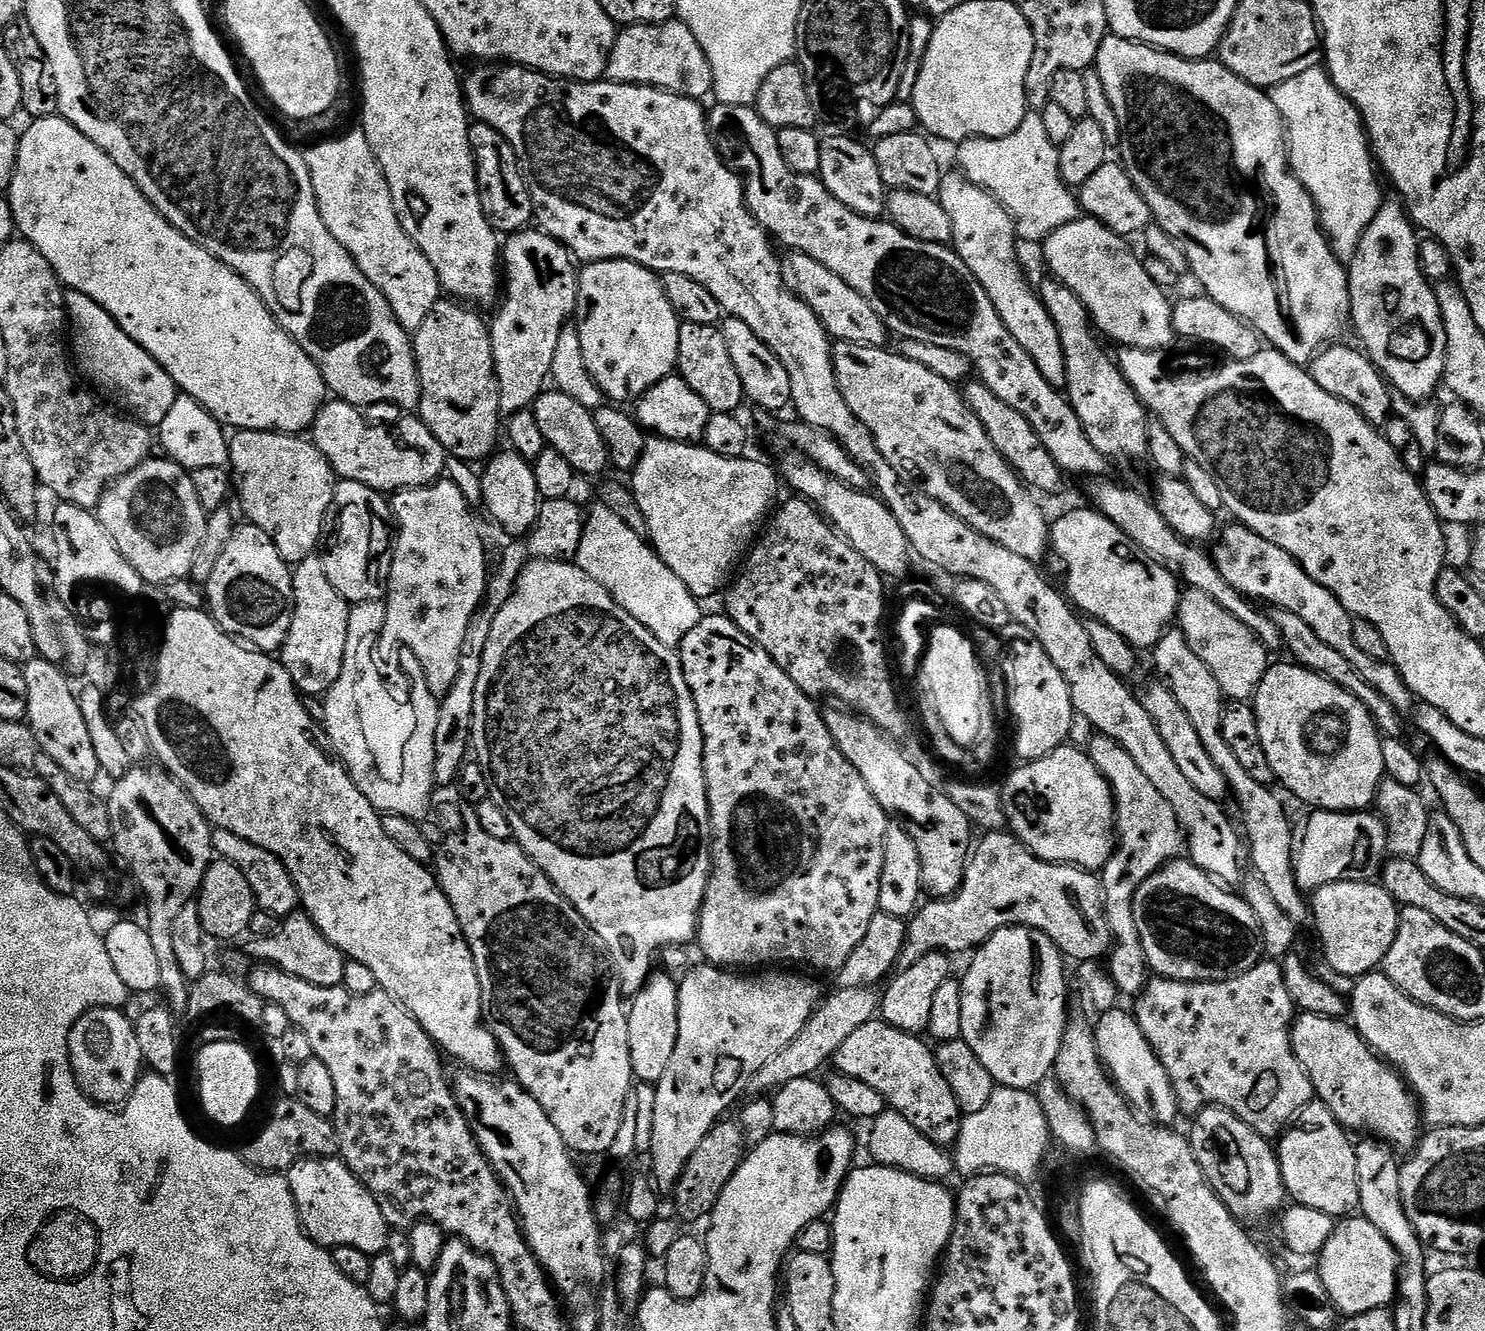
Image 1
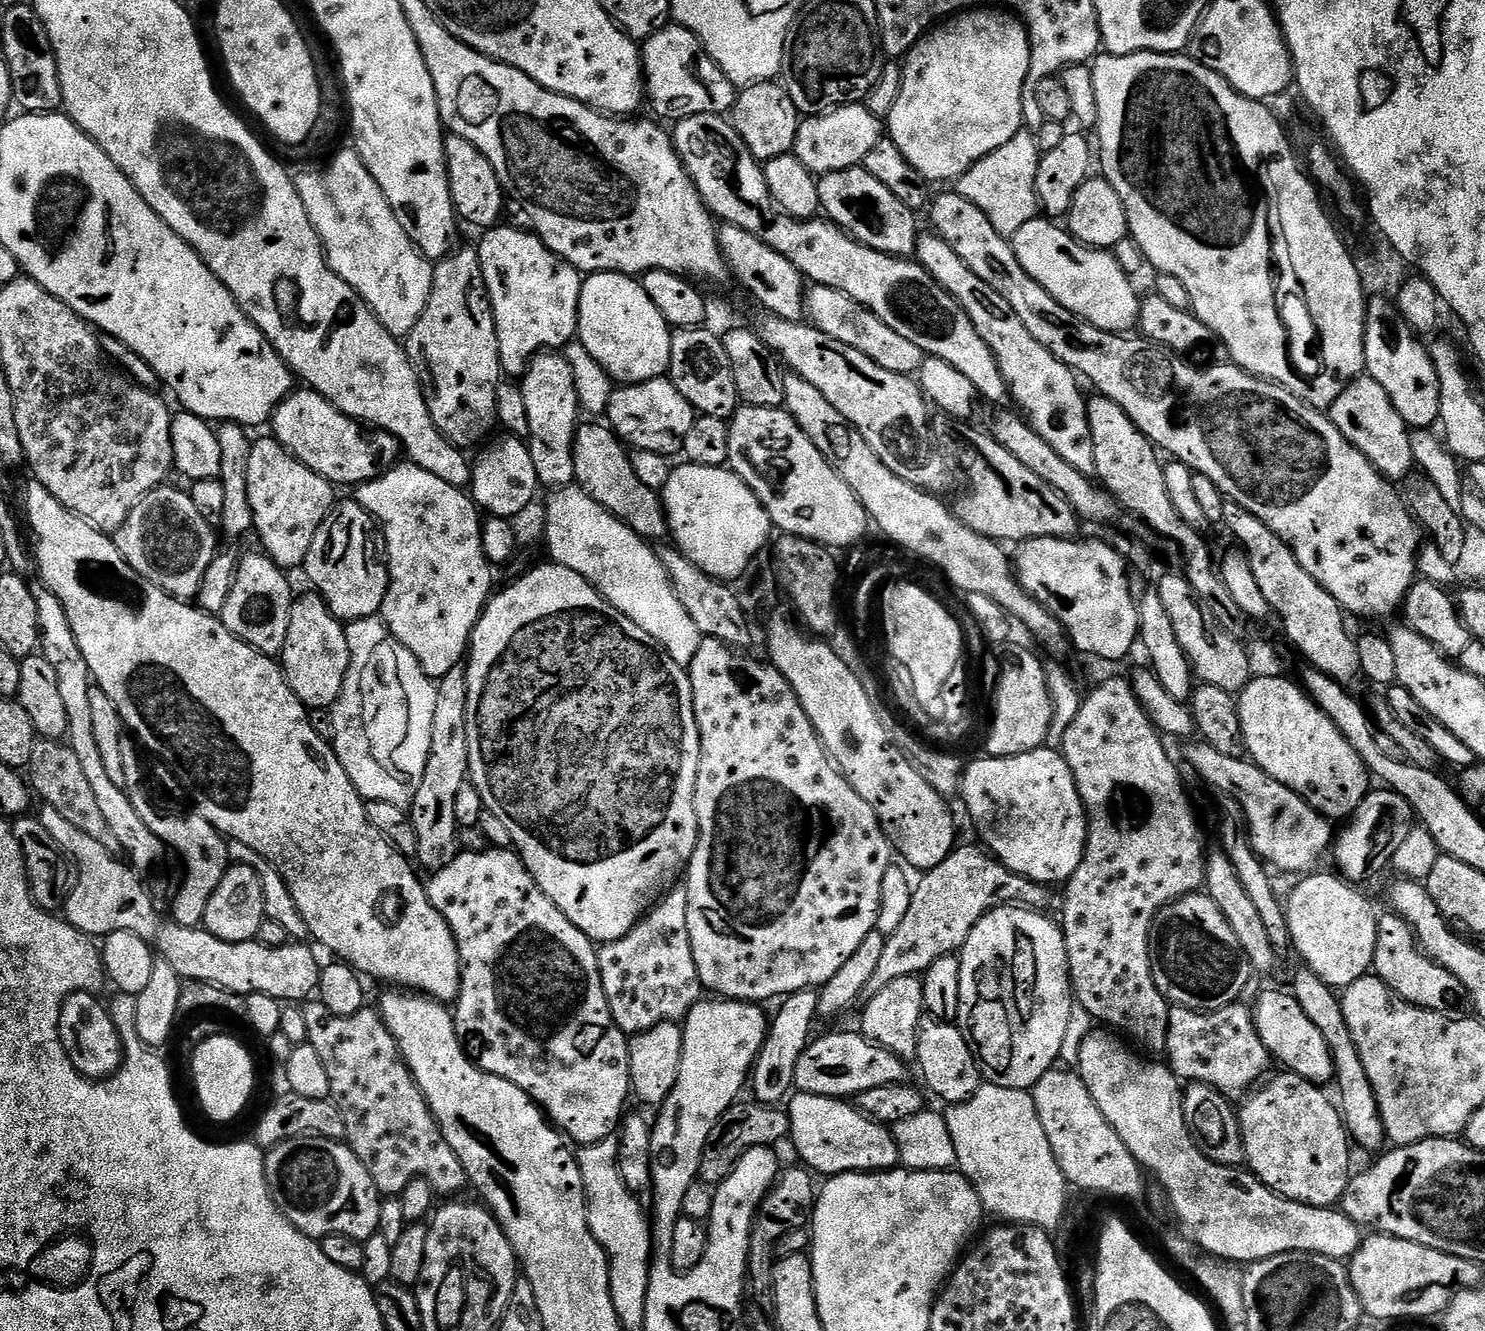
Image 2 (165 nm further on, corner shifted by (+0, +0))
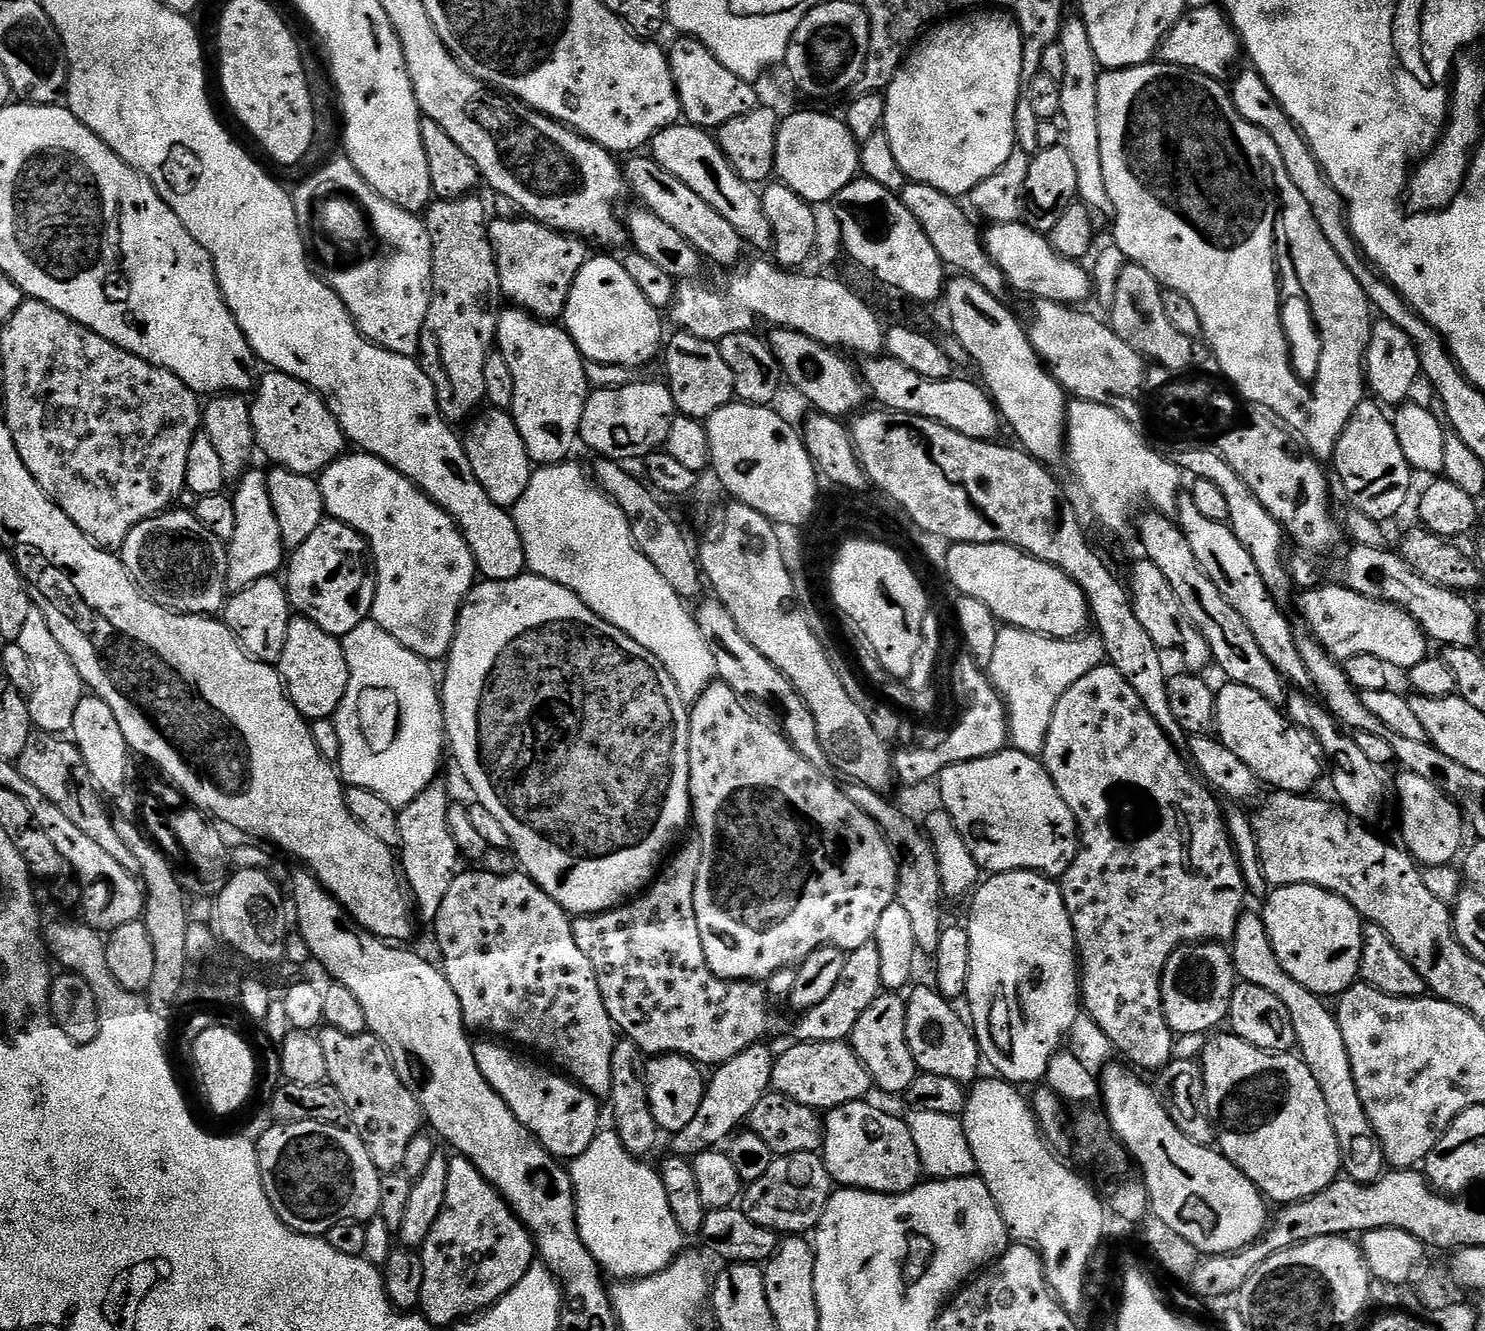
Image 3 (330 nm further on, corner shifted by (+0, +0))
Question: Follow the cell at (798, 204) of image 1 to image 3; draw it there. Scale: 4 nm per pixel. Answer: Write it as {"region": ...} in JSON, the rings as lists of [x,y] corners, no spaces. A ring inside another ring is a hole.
{"region":[[[677,122],[669,128],[652,135],[650,141],[650,155],[652,159],[662,166],[662,170],[670,170],[678,182],[686,182],[698,198],[710,202],[734,230],[744,239],[745,245],[767,249],[772,239],[772,232],[768,228],[768,219],[762,210],[760,192],[753,185],[747,184],[740,176],[736,175],[734,166],[726,158],[720,148],[715,135],[711,131],[697,128],[694,124]]]}

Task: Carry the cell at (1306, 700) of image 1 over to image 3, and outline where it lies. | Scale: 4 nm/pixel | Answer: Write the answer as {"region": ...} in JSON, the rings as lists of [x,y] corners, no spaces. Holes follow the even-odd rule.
{"region":[[[1231,682],[1225,683],[1224,689],[1216,692],[1216,727],[1215,735],[1250,770],[1257,781],[1269,784],[1269,789],[1281,792],[1307,793],[1322,776],[1322,764],[1315,751],[1304,749],[1305,737],[1299,728],[1293,726],[1287,715],[1277,705],[1270,703],[1258,690]]]}

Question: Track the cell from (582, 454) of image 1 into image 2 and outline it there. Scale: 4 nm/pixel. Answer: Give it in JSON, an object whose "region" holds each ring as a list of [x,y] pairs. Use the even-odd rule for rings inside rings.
{"region":[[[581,423],[577,427],[574,438],[574,470],[578,487],[644,540],[660,542],[656,540],[663,536],[665,539],[669,535],[668,515],[664,512],[661,493],[650,490],[650,486],[645,486],[635,476],[629,449],[623,440],[616,437],[607,423]]]}

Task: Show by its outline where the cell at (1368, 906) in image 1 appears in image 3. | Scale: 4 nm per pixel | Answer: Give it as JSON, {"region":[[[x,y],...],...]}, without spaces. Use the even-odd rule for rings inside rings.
{"region":[[[1285,884],[1273,887],[1263,904],[1264,926],[1272,952],[1294,982],[1321,998],[1339,997],[1357,983],[1365,921],[1346,898],[1313,884]]]}

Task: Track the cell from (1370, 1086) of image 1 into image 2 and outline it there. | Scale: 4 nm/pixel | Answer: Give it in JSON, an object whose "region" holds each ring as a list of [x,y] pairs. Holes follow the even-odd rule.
{"region":[[[1291,991],[1264,992],[1254,1003],[1254,1019],[1259,1027],[1260,1036],[1268,1047],[1269,1057],[1276,1060],[1287,1071],[1306,1078],[1311,1084],[1327,1085],[1335,1077],[1336,1066],[1332,1061],[1330,1046],[1322,1038],[1318,1026],[1306,1018],[1306,1010],[1298,1006]]]}

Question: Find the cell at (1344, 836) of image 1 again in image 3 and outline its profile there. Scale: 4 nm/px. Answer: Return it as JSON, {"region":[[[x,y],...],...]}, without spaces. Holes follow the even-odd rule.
{"region":[[[1401,771],[1399,775],[1396,784],[1400,787],[1400,836],[1404,839],[1402,841],[1404,851],[1416,861],[1417,865],[1424,868],[1452,864],[1455,861],[1455,856],[1457,855],[1457,859],[1465,847],[1464,824],[1466,828],[1466,817],[1464,813],[1445,792],[1438,790],[1438,786],[1434,786],[1434,782],[1426,782],[1426,778],[1421,778],[1419,774],[1410,774],[1405,771]]]}

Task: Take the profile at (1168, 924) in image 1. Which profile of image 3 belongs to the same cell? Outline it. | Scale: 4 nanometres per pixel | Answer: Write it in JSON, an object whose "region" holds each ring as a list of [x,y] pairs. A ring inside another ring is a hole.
{"region":[[[1201,942],[1199,944],[1181,944],[1180,947],[1174,950],[1174,954],[1170,954],[1170,958],[1166,962],[1164,967],[1164,973],[1160,979],[1160,993],[1162,994],[1162,1010],[1164,1011],[1164,1017],[1166,1022],[1171,1026],[1173,1033],[1177,1037],[1180,1036],[1200,1036],[1203,1032],[1211,1033],[1213,1030],[1211,1028],[1216,1028],[1221,1023],[1222,1025],[1228,1019],[1228,1007],[1230,1006],[1230,998],[1232,997],[1232,992],[1236,989],[1238,983],[1238,977],[1236,975],[1236,968],[1232,964],[1232,954],[1231,951],[1223,943],[1220,942]]]}

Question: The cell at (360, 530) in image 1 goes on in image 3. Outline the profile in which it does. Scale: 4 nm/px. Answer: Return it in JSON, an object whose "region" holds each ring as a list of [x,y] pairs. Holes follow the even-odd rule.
{"region":[[[325,518],[287,557],[288,603],[293,613],[310,618],[314,626],[322,626],[326,634],[343,638],[363,620],[369,619],[376,593],[376,573],[370,555],[370,545],[360,532],[355,532],[349,524]]]}

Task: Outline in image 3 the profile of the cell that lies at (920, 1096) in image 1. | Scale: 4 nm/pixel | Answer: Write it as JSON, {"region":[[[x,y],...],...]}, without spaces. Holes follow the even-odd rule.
{"region":[[[839,1040],[838,1042],[818,1042],[817,1044],[796,1042],[793,1045],[793,1048],[788,1048],[784,1053],[779,1053],[775,1057],[771,1087],[782,1095],[789,1096],[794,1102],[807,1108],[827,1110],[849,1104],[855,1100],[864,1100],[867,1097],[867,1092],[873,1091],[874,1085],[870,1074],[866,1070],[866,1066],[862,1066],[851,1043]]]}

